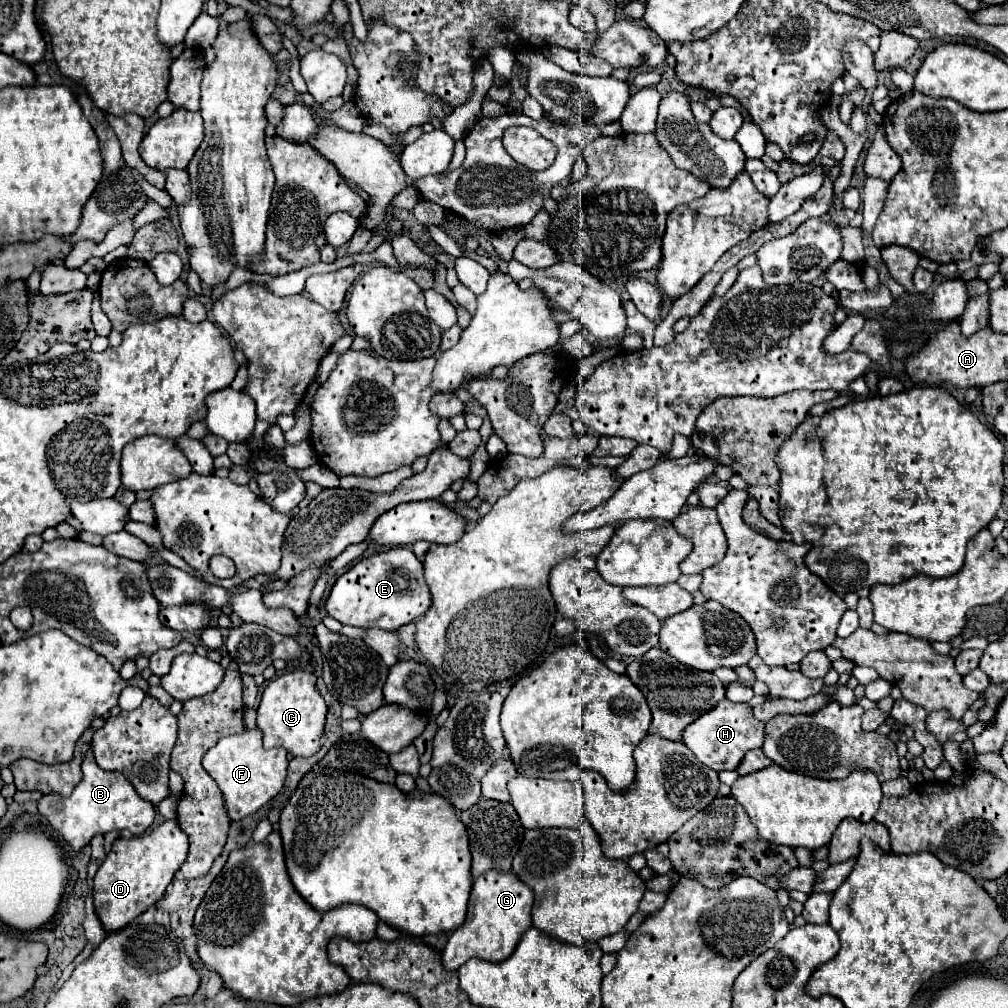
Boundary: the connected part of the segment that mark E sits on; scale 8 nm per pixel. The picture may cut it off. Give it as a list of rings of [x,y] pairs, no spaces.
[[[392,548],[356,562],[346,570],[326,600],[326,610],[342,624],[358,628],[398,630],[402,624],[414,622],[430,606],[430,592],[424,582],[424,566],[410,548]]]

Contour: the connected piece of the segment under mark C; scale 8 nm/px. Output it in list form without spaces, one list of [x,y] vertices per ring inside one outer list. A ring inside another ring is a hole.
[[[294,670],[268,682],[258,706],[258,728],[264,732],[264,748],[282,746],[292,756],[314,756],[320,750],[324,732],[326,702],[316,690],[316,676],[312,672]]]

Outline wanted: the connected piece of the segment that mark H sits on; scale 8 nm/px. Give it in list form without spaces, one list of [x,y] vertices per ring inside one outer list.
[[[722,700],[716,704],[710,712],[694,720],[694,724],[688,724],[682,732],[684,744],[694,752],[702,764],[710,766],[712,770],[734,770],[744,754],[754,748],[762,748],[764,744],[764,722],[756,720],[752,714],[752,708],[746,704],[734,704],[730,700]]]

